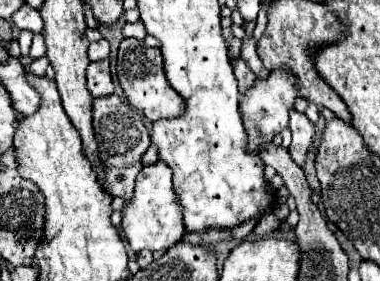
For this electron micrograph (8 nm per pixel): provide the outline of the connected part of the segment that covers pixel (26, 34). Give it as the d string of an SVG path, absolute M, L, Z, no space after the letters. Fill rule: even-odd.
M28 30L20 31L17 41L20 46L21 56L25 57L29 55L32 39L33 39L33 33L31 31Z

